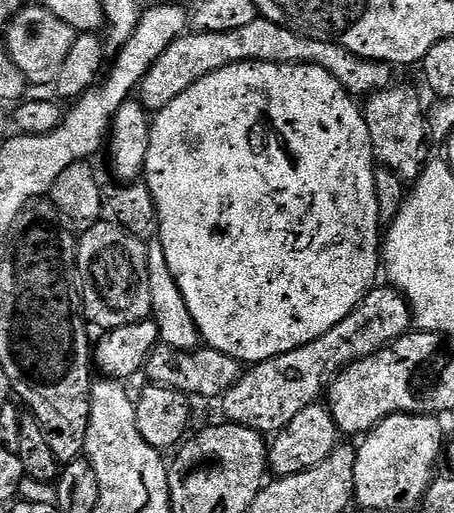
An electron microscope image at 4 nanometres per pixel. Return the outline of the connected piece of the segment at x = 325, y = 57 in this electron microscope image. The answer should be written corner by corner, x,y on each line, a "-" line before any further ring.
259,19
239,27
237,31
223,33
192,33
178,37
156,59
156,63
146,72
140,86
140,100
148,111
157,111
168,107
176,95
184,95
188,87
200,83
204,75
212,75
212,71
220,71
229,65
259,61
260,63
276,63
277,65
315,65
328,71
328,75
336,78
355,98
366,99
379,89
389,89
392,84
391,66
380,61
368,61
350,53
335,41
308,39
288,27
280,27
276,23

